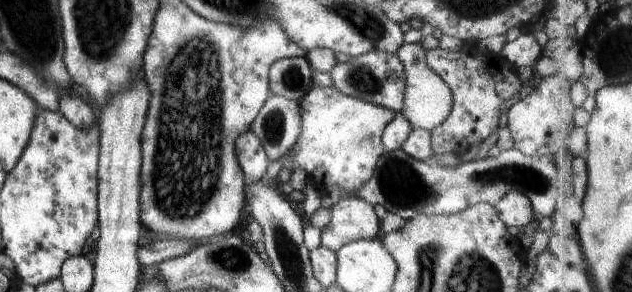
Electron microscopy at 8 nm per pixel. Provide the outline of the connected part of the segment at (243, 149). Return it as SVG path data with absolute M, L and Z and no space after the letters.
M251 129L236 139L236 156L242 171L243 183L251 186L259 180L266 179L270 159Z

